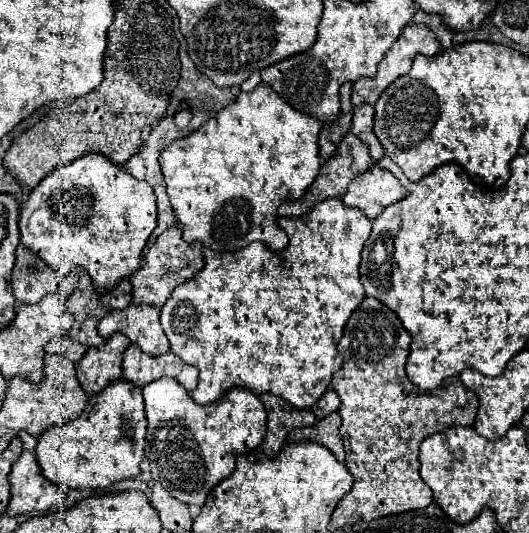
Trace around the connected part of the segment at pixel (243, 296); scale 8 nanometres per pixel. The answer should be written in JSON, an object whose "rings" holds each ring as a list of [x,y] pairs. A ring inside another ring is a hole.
{"rings":[[[326,199],[322,203],[318,203],[314,207],[314,211],[310,211],[308,215],[304,215],[302,219],[286,219],[286,217],[280,217],[280,227],[282,231],[286,231],[288,235],[288,247],[280,253],[274,253],[270,251],[264,243],[252,243],[240,251],[234,251],[234,253],[214,253],[210,249],[204,249],[204,269],[194,277],[190,279],[188,283],[180,285],[174,289],[174,293],[170,295],[170,299],[166,301],[166,305],[162,307],[160,311],[160,325],[170,341],[170,349],[180,357],[184,359],[188,365],[194,365],[198,367],[200,371],[200,379],[198,379],[198,387],[190,393],[192,399],[198,403],[198,405],[210,405],[210,403],[216,403],[228,389],[232,387],[244,387],[244,389],[250,389],[254,391],[254,395],[262,395],[262,393],[270,393],[270,395],[276,395],[276,397],[282,397],[286,399],[290,405],[298,407],[298,409],[310,409],[330,387],[330,381],[334,377],[334,373],[342,367],[342,357],[336,349],[340,337],[342,337],[342,329],[346,325],[346,321],[350,319],[350,315],[354,313],[356,307],[360,307],[362,303],[362,297],[364,297],[364,287],[360,283],[360,275],[358,275],[358,265],[360,265],[360,253],[362,253],[362,247],[370,235],[370,227],[372,227],[372,221],[356,207],[346,207],[342,203],[342,199]]]}

